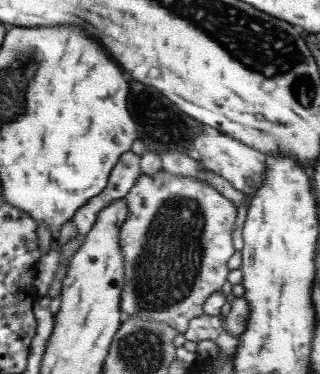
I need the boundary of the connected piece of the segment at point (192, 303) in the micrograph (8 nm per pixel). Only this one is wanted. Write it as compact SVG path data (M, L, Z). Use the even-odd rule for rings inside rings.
M164 168L155 175L140 176L125 197L130 207L130 216L123 225L120 245L123 246L126 261L124 277L127 284L123 289L120 310L125 314L124 319L131 315L144 315L146 319L170 323L184 334L191 321L204 314L206 300L214 292L221 291L222 286L228 282L228 260L236 252L232 232L238 207L204 179L179 176Z

